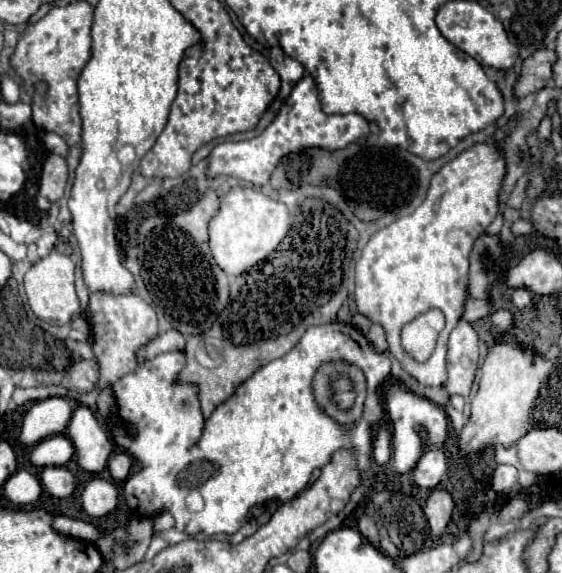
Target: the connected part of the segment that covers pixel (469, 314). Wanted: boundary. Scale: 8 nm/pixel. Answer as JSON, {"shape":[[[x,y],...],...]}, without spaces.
{"shape":[[[468,298],[462,316],[468,318],[468,320],[478,320],[478,318],[486,318],[486,316],[490,316],[490,314],[492,314],[492,310],[490,310],[490,304],[488,304],[486,300]]]}

